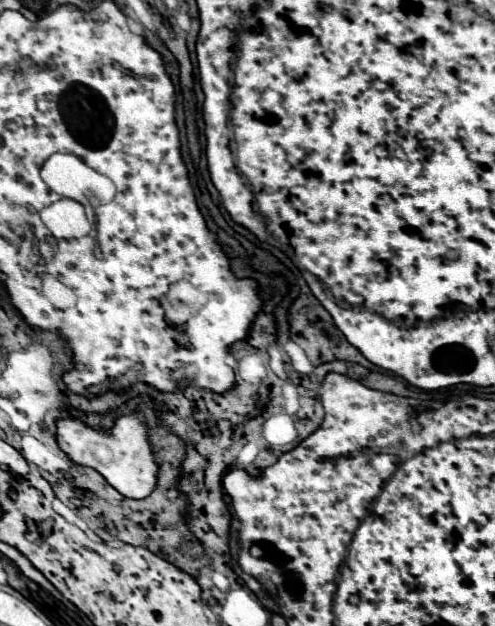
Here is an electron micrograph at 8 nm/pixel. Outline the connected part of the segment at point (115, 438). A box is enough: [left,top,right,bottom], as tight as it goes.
[56,413,158,499]

